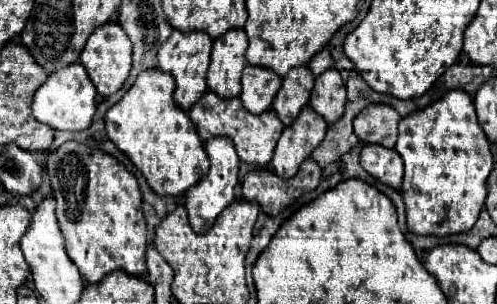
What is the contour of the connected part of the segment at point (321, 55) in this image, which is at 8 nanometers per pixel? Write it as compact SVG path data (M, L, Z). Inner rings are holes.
M323 49L323 51L319 51L317 55L313 55L313 59L309 61L307 67L309 67L315 75L319 75L321 71L327 71L329 67L333 67L333 59L331 59L329 49Z

